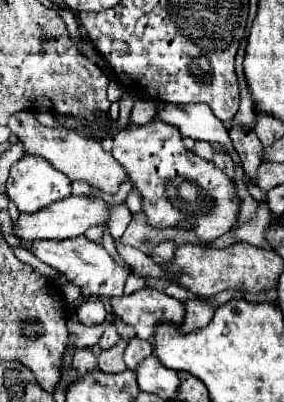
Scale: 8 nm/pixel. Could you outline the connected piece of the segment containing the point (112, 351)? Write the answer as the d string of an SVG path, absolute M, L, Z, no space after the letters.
M120 338L116 346L108 348L108 350L102 350L102 354L98 356L98 368L102 372L112 372L112 374L118 374L118 372L124 372L126 370L126 364L122 360L122 352L126 348L128 340Z

